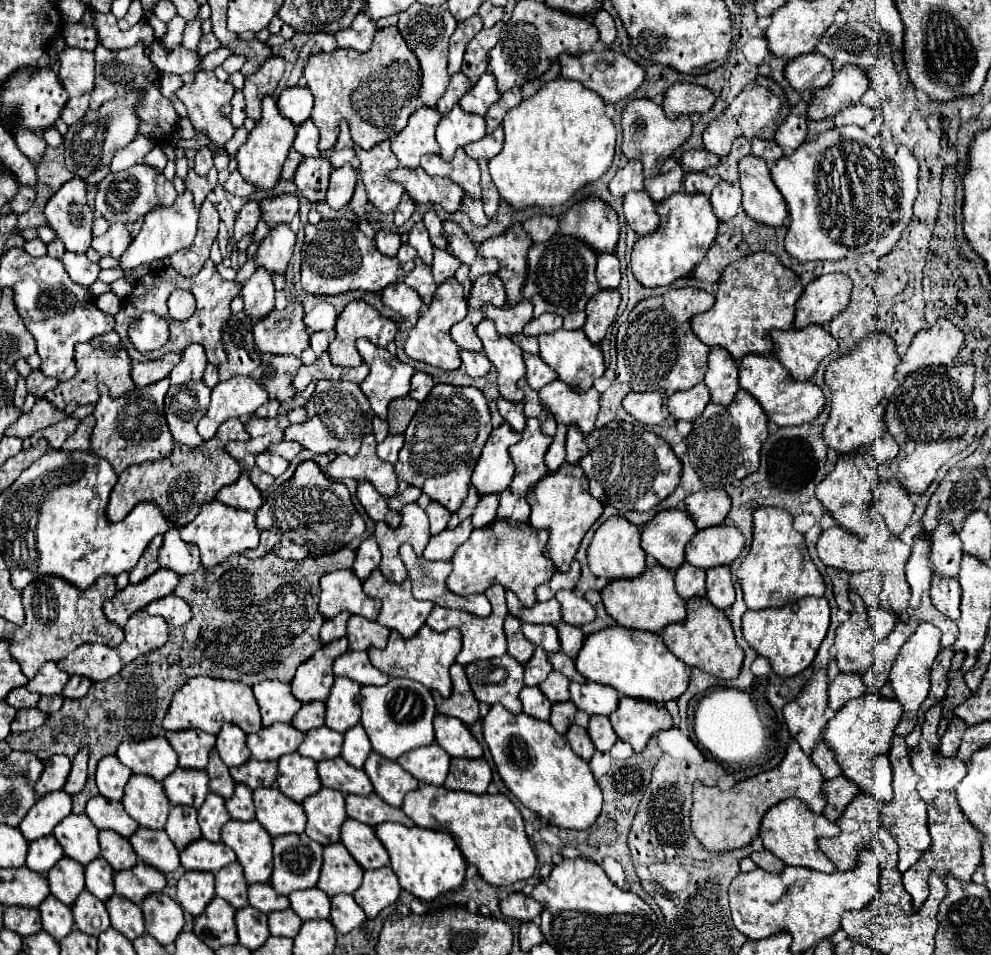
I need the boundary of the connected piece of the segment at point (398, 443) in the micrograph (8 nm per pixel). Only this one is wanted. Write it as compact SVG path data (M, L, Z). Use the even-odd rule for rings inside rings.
M389 434L389 436L385 438L385 442L381 442L381 444L377 446L377 456L379 456L381 460L385 460L385 462L395 464L395 462L397 462L397 454L399 454L403 442L405 442L405 438L403 438L401 434L399 434L399 436Z

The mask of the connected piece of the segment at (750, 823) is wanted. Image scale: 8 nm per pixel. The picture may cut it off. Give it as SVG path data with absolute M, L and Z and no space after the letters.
M791 740L789 750L783 762L763 774L757 774L745 782L737 782L733 788L719 790L717 786L709 788L703 784L693 786L693 806L691 806L691 830L703 850L707 852L727 852L745 848L755 836L759 836L759 826L763 814L787 798L799 798L815 814L821 814L825 808L825 798L821 794L823 776L811 758L803 756L803 750L795 740Z

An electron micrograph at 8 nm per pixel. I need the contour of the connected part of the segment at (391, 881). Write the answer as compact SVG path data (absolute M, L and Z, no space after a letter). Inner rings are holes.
M391 866L365 870L365 878L359 890L355 890L355 902L365 910L367 918L375 918L383 908L391 906L399 898L401 886L397 882L395 872Z

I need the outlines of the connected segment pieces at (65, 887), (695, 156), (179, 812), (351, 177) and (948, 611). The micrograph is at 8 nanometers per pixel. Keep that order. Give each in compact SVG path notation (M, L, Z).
M61 858L49 872L47 872L51 896L55 896L59 902L71 906L79 892L85 888L85 878L83 878L83 866L75 860Z
M689 150L683 154L681 164L689 170L689 172L705 172L707 168L715 166L719 162L719 156L707 152L707 150Z
M173 806L169 812L169 820L165 826L171 842L177 850L183 850L193 840L201 838L201 830L197 824L197 810L187 806Z
M349 164L339 168L339 170L333 170L325 202L333 210L341 210L343 206L347 206L351 202L353 190L355 190L355 180L357 180L357 174Z
M935 576L931 580L931 600L933 600L933 606L943 612L945 616L949 616L951 620L957 620L959 618L959 602L961 602L961 588L959 588L959 582L955 578L951 580L945 580L939 576Z

